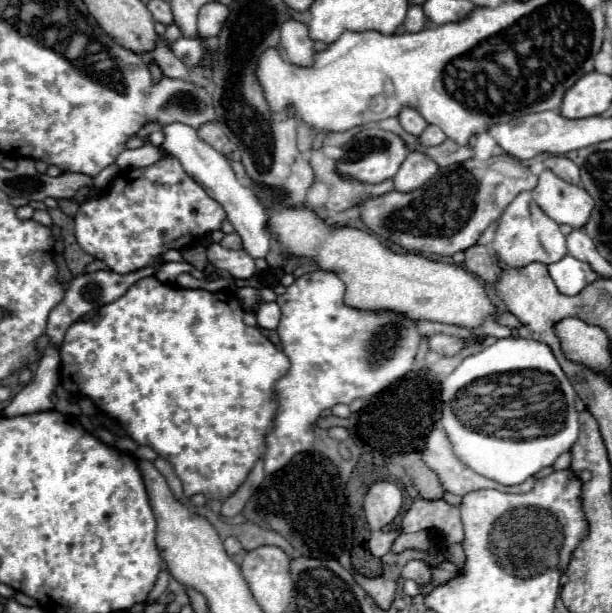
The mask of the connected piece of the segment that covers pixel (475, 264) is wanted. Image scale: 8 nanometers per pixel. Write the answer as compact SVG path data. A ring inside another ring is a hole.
M471 246L465 250L465 266L469 272L481 276L485 282L493 284L497 280L493 252L489 246Z

